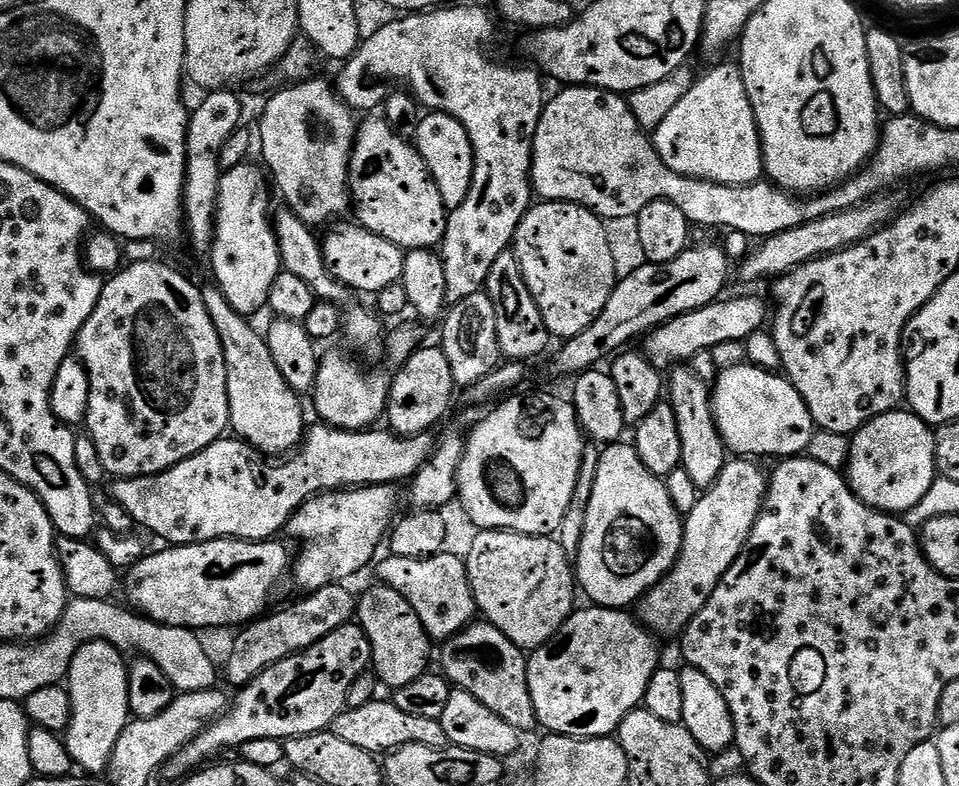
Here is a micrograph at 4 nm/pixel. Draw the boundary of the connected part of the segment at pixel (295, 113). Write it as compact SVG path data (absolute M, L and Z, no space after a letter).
M308 78L308 79L305 79L305 80L304 80L304 81L303 81L303 82L296 82L296 83L293 83L293 84L292 84L292 85L291 85L291 86L284 86L284 87L288 87L288 88L284 88L284 89L282 89L282 90L281 90L281 92L276 92L276 93L274 93L274 94L273 94L273 96L272 96L272 97L270 97L270 98L269 98L269 100L268 100L268 101L266 101L266 102L265 102L265 104L264 104L264 113L262 113L262 114L261 114L261 116L260 116L260 136L259 136L259 132L258 132L258 152L259 152L259 148L260 148L260 152L261 152L261 154L262 154L262 155L264 155L264 160L263 160L263 159L262 159L262 164L263 164L263 167L264 167L264 168L265 168L265 169L267 169L267 171L268 171L268 172L269 172L269 173L270 173L270 176L271 176L271 179L272 179L272 180L273 180L273 181L274 181L274 188L275 188L275 191L276 191L276 188L277 188L277 190L278 190L278 191L280 191L280 192L281 192L281 194L282 194L282 195L284 195L284 200L285 200L285 202L286 202L286 203L288 203L288 204L285 204L285 205L287 205L287 207L288 207L288 208L289 208L289 209L290 209L290 210L291 210L291 211L292 211L292 213L294 213L294 214L295 214L295 216L296 216L296 217L297 217L297 218L299 218L299 219L300 219L300 220L301 220L301 221L302 221L302 222L303 222L303 223L304 223L304 224L307 224L307 225L309 225L309 226L317 226L317 225L316 225L316 224L324 224L324 223L325 223L325 224L324 224L324 225L327 225L327 224L328 224L328 223L329 223L329 222L332 222L332 221L335 221L335 220L336 220L336 219L337 219L337 218L340 218L340 217L336 217L336 218L335 218L335 216L340 216L340 215L342 215L342 214L343 214L343 212L344 212L344 211L346 211L346 210L347 210L347 211L349 211L349 208L350 208L350 193L349 193L349 190L348 190L348 158L349 158L349 156L351 156L351 154L352 154L352 141L353 141L353 140L355 140L355 139L356 139L356 129L357 129L357 127L358 127L358 120L357 120L357 117L356 117L356 116L355 116L355 115L354 115L354 113L353 113L353 111L352 111L352 109L351 109L351 108L349 108L349 107L348 107L348 105L347 105L347 104L345 104L345 103L344 103L344 101L343 101L343 100L341 100L341 99L340 99L340 97L339 97L339 96L337 96L337 94L336 94L336 90L335 90L335 87L333 87L333 85L332 85L332 84L331 84L331 83L329 83L329 81L328 81L328 84L327 84L327 82L326 82L326 81L324 81L324 80L312 80L312 79L313 79L313 78Z

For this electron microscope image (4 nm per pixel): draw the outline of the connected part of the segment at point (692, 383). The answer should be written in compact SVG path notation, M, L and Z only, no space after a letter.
M677 366L671 369L666 380L666 400L674 410L674 418L678 418L678 438L682 438L680 467L686 470L686 474L690 474L694 486L707 490L712 487L718 474L722 474L725 464L730 459L730 453L724 447L724 440L720 436L712 413L710 386L698 378L691 367Z

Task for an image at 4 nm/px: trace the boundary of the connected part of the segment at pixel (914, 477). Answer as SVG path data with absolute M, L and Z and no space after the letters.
M911 410L876 416L851 437L846 479L854 495L877 512L903 514L917 506L938 477L935 431Z

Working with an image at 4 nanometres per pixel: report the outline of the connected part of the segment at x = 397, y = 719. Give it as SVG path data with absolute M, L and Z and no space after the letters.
M377 698L366 706L345 708L338 714L338 718L334 718L330 731L338 734L338 738L373 754L387 754L407 744L417 744L427 748L449 747L446 730L442 730L438 720L405 714L404 711L398 710L398 706L391 699Z

